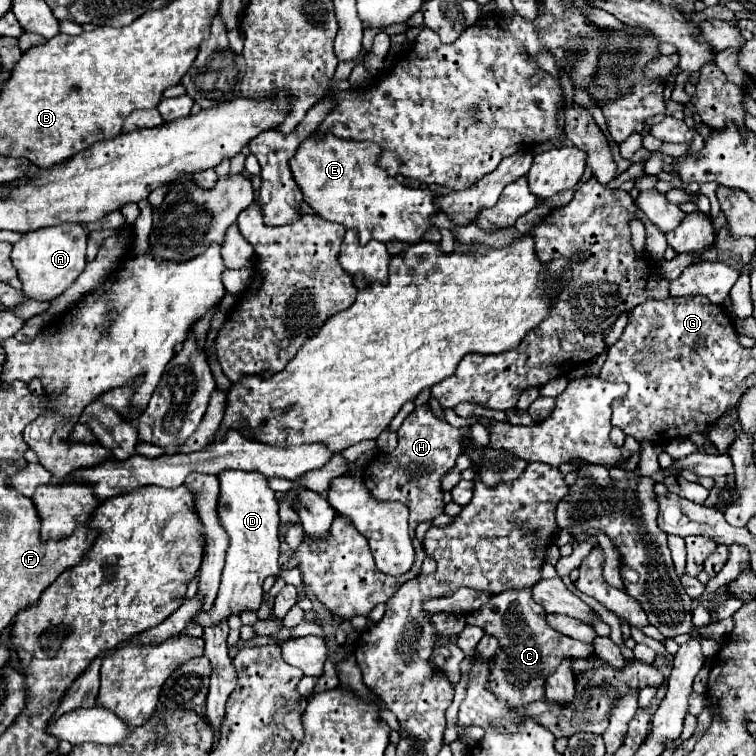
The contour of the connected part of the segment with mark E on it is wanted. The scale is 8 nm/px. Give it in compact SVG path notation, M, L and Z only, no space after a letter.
M326 133L322 139L310 135L290 159L290 169L314 213L346 229L358 229L362 245L370 239L414 245L434 225L432 217L438 213L434 193L398 183L376 165L378 153L380 147L376 143L344 141L332 133Z

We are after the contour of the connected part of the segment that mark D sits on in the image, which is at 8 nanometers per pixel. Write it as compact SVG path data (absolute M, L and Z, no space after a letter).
M222 471L218 475L220 497L218 497L218 519L230 537L226 567L222 571L222 583L218 597L208 613L198 615L198 625L220 623L230 615L242 611L258 611L262 603L262 583L268 575L280 573L278 565L278 501L270 489L268 479L258 471Z

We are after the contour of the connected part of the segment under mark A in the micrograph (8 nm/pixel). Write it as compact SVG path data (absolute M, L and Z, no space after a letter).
M60 223L28 233L12 249L12 263L26 297L50 301L62 295L86 267L86 229L80 223Z

